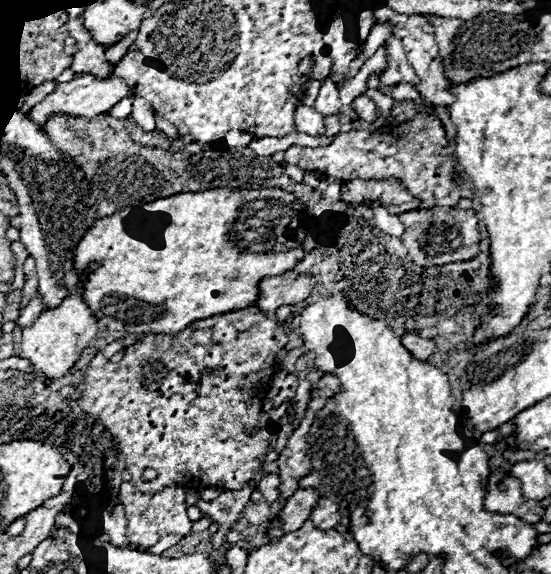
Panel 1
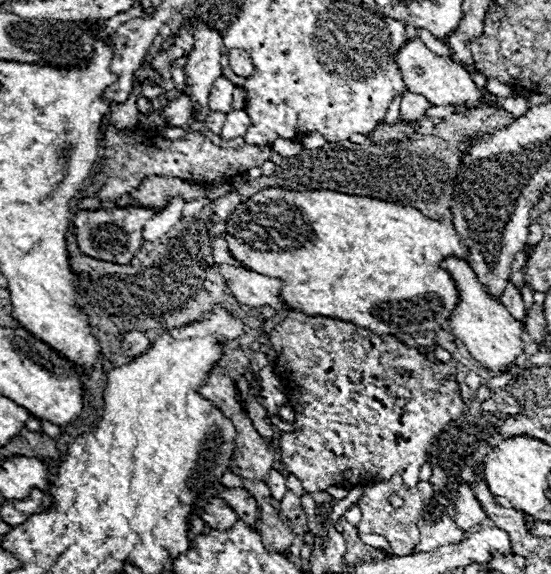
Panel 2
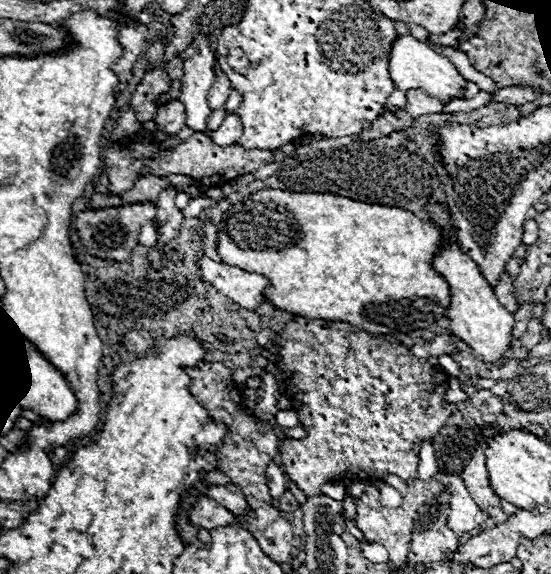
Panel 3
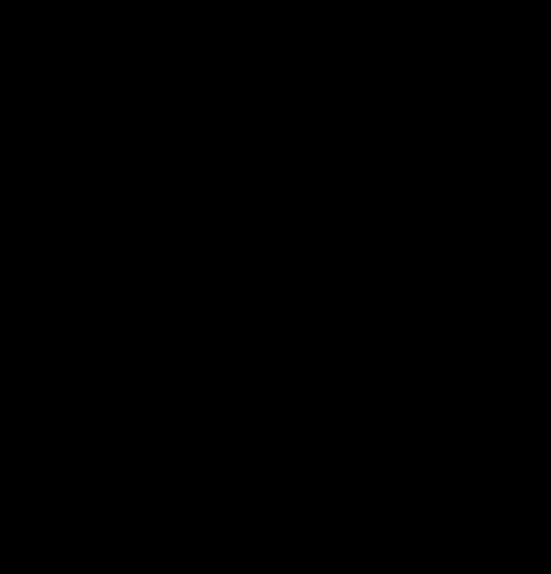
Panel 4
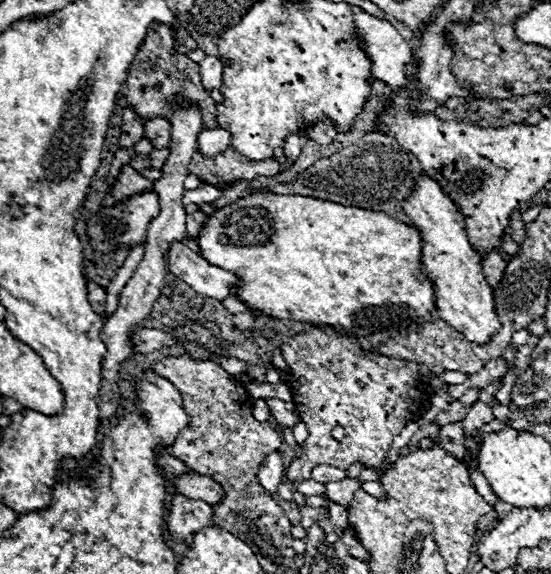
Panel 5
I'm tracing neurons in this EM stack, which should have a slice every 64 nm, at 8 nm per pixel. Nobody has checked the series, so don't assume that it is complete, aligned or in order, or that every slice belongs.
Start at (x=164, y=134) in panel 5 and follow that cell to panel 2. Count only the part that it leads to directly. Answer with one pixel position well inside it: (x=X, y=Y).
(x=178, y=113)

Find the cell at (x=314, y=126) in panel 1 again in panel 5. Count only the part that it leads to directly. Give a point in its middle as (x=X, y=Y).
(x=210, y=142)

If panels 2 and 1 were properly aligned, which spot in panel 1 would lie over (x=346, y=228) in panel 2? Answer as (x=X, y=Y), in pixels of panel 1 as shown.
(x=204, y=228)

